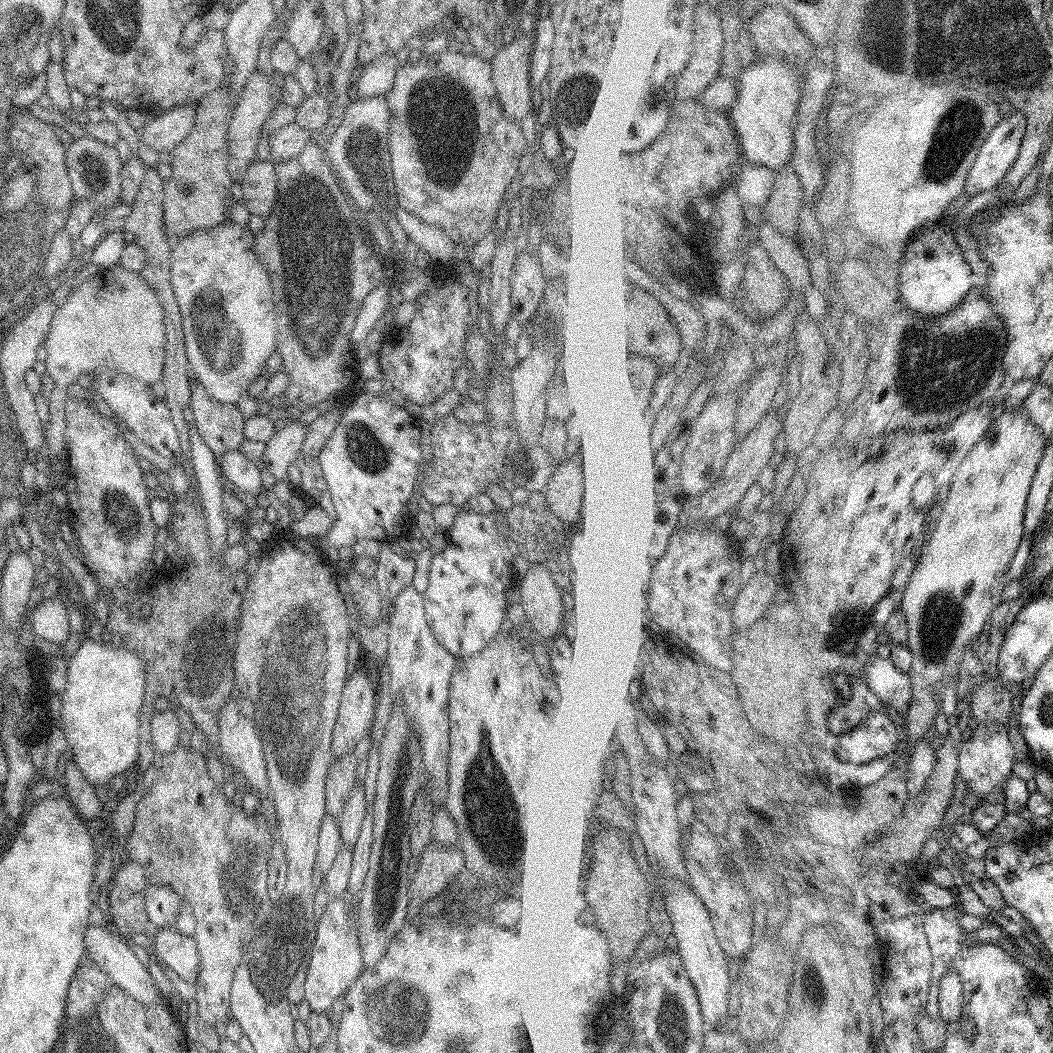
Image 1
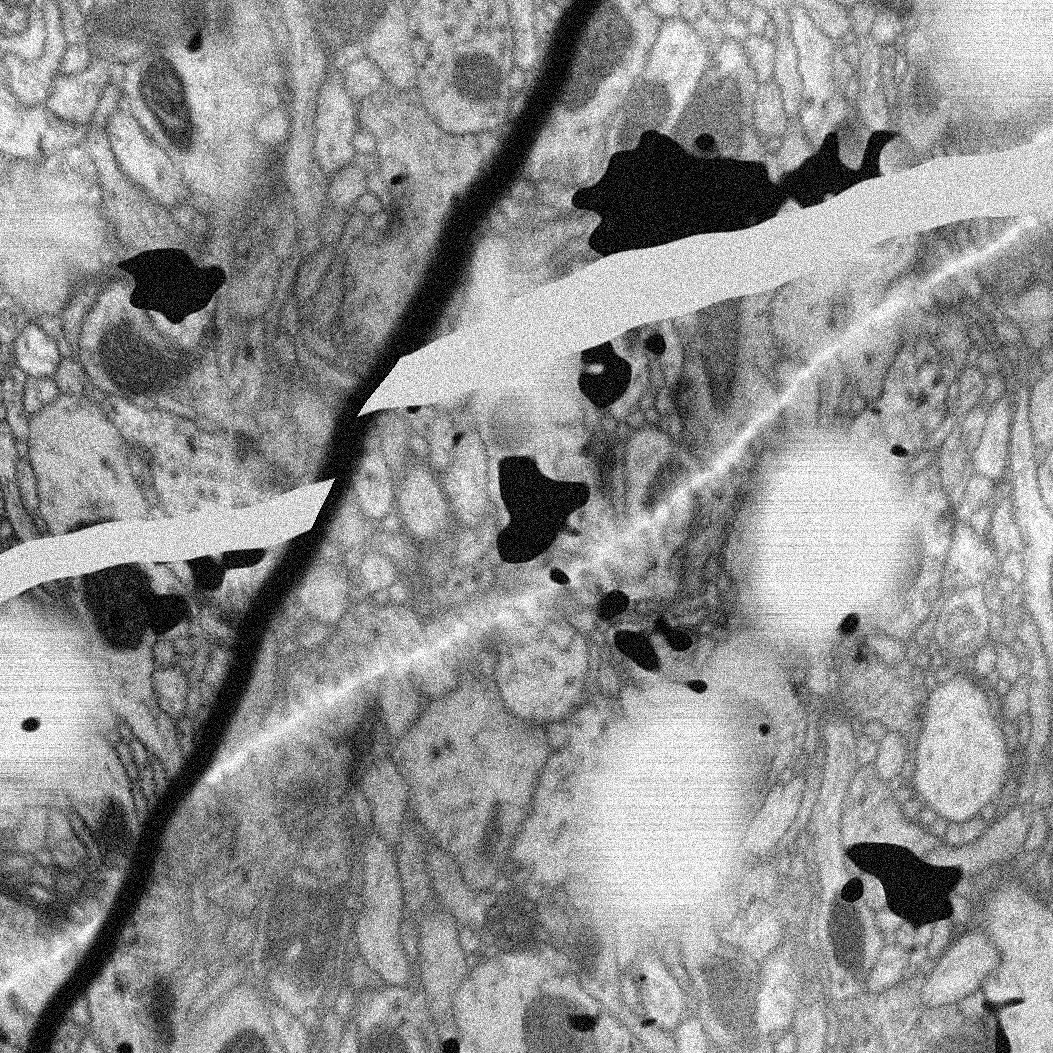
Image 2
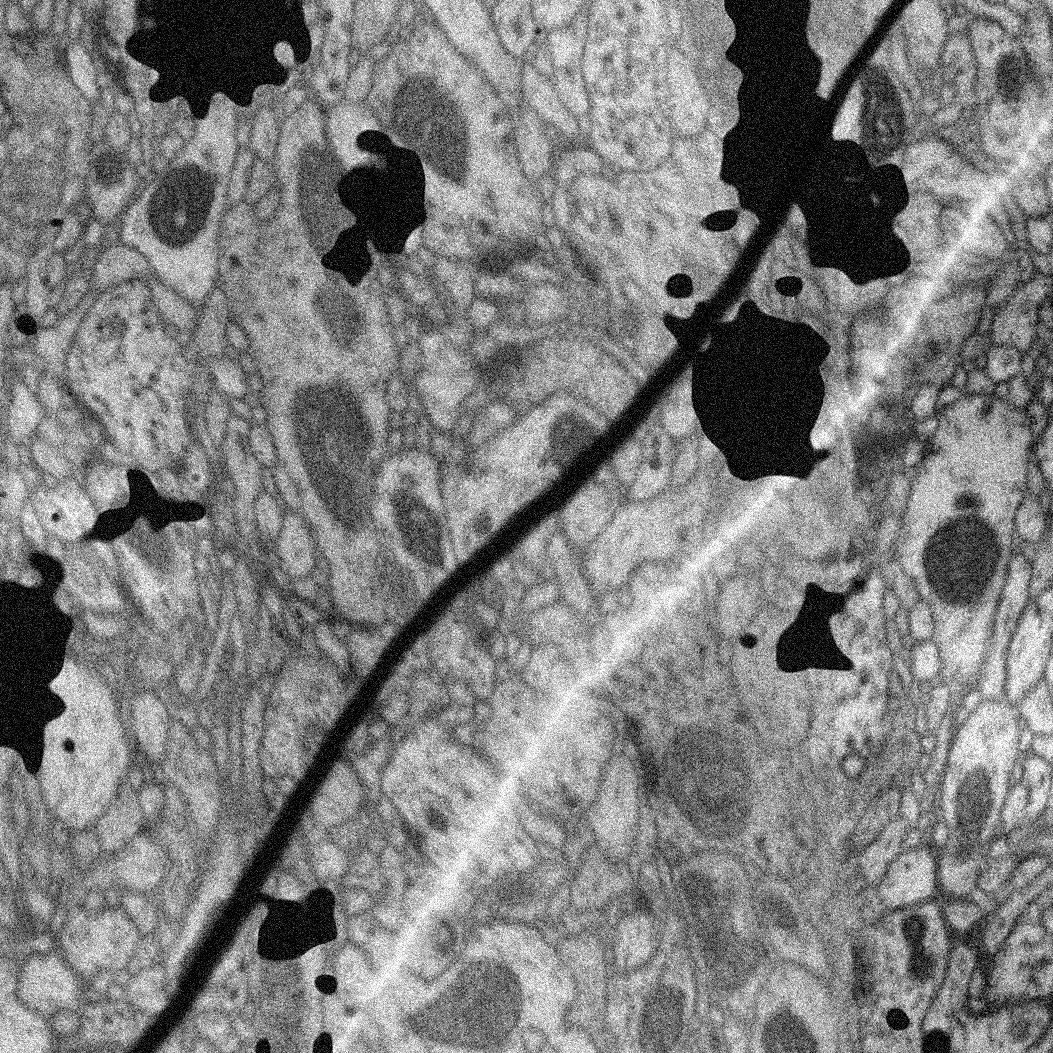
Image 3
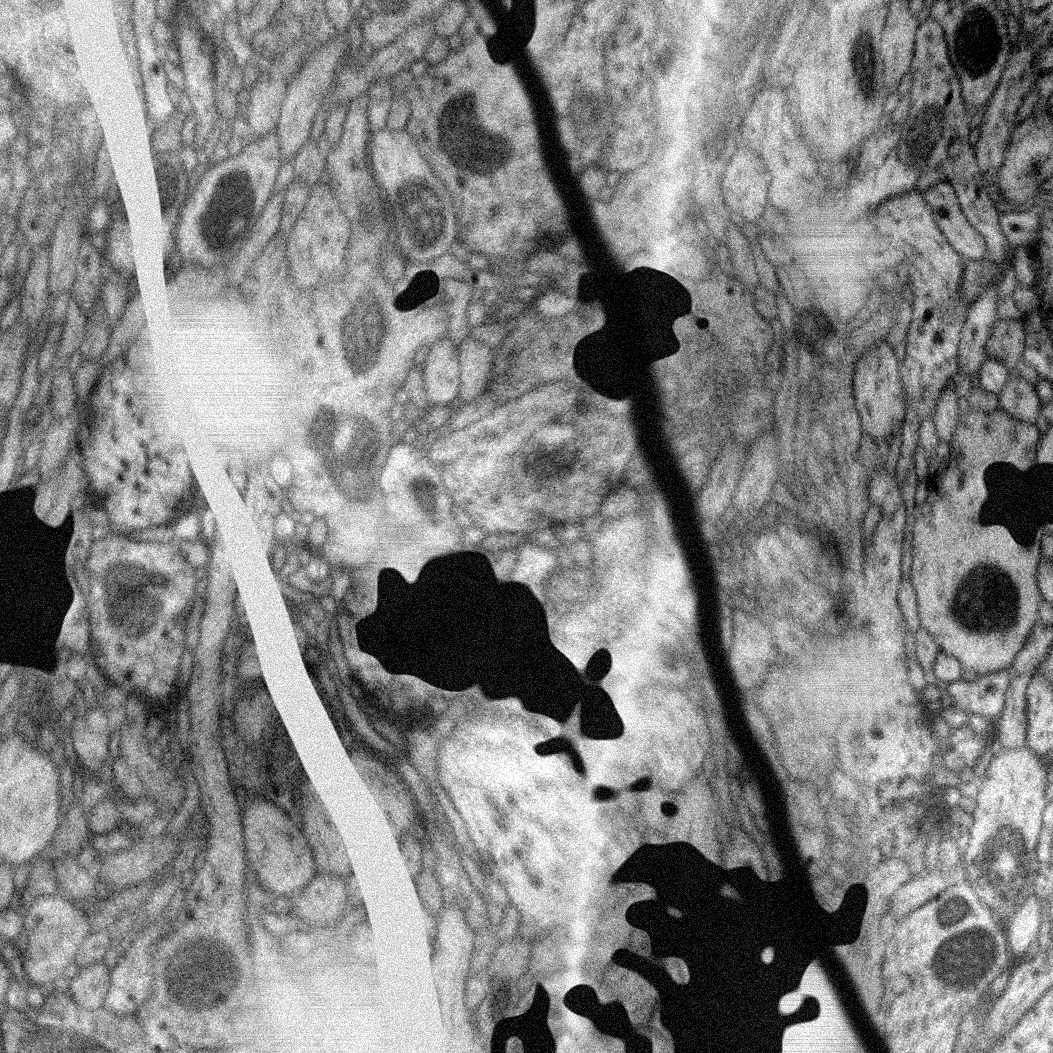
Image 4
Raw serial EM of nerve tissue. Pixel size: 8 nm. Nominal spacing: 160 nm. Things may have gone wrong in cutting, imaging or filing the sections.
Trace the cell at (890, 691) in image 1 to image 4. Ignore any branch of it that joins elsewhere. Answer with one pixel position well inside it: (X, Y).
(985, 698)

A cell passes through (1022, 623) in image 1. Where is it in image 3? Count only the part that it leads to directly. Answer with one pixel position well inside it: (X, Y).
(1032, 646)

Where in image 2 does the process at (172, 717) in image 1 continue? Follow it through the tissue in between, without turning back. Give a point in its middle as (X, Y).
(892, 753)

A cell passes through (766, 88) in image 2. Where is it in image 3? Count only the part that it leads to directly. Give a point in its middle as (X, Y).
(261, 180)

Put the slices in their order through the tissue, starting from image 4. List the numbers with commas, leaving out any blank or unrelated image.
4, 3, 2, 1

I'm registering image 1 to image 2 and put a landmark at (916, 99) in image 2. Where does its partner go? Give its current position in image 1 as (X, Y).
(106, 189)

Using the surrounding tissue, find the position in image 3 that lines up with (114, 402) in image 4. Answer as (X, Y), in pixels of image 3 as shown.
(93, 351)

